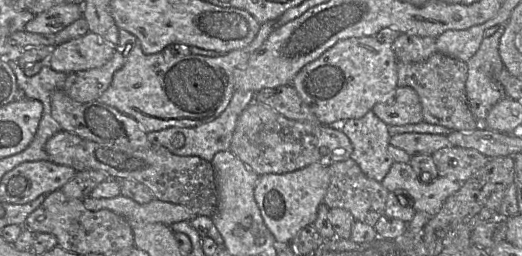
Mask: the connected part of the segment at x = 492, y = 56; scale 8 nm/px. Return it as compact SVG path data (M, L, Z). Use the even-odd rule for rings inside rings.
M506 24L500 25L495 33L485 37L477 52L466 62L466 97L474 118L486 119L494 105L505 95L504 88L496 81L496 74L503 68L498 47Z

